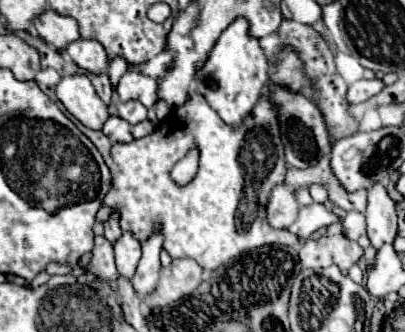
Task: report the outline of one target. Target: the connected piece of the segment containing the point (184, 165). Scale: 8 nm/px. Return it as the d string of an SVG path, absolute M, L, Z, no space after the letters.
M190 150L172 170L172 178L178 184L188 184L198 170L198 150Z

